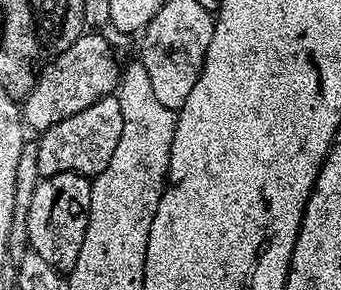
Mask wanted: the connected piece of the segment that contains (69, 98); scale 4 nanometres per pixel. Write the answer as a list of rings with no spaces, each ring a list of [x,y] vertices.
[[[81,33],[74,45],[43,64],[37,74],[36,83],[30,93],[22,101],[24,122],[36,133],[50,129],[50,125],[58,125],[58,121],[66,121],[66,117],[74,117],[74,113],[82,113],[82,109],[90,109],[94,101],[113,94],[120,83],[121,64],[116,64],[116,55],[112,47],[100,33]]]

